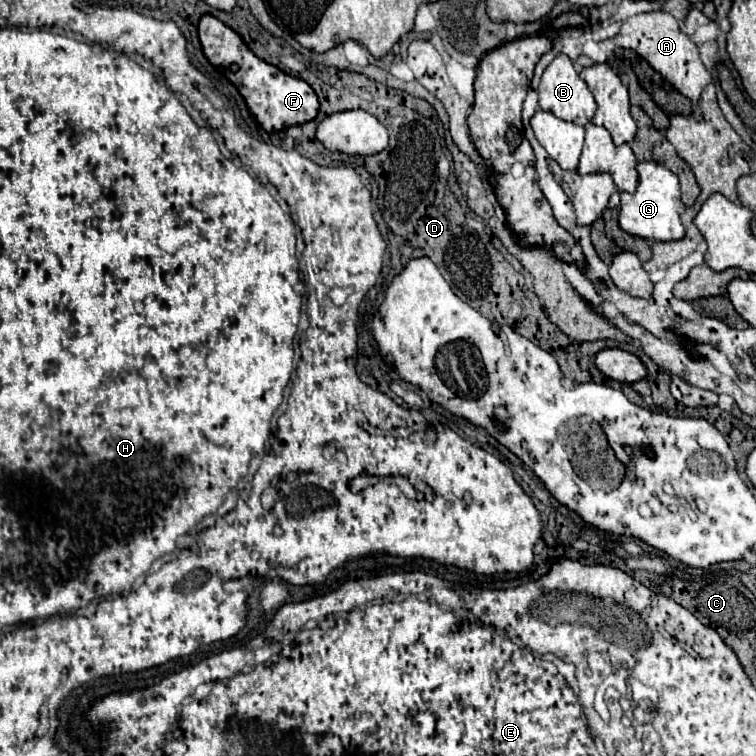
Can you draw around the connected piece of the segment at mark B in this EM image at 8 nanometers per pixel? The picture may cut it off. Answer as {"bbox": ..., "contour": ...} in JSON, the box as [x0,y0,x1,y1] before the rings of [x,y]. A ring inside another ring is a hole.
{"bbox":[538,54,596,126],"contour":[[[558,54],[550,62],[550,66],[544,70],[538,94],[540,94],[540,108],[542,110],[552,112],[554,116],[558,116],[562,120],[570,120],[570,122],[580,124],[580,126],[586,126],[596,112],[596,100],[594,100],[588,84],[578,76],[572,60],[566,54]]]}

